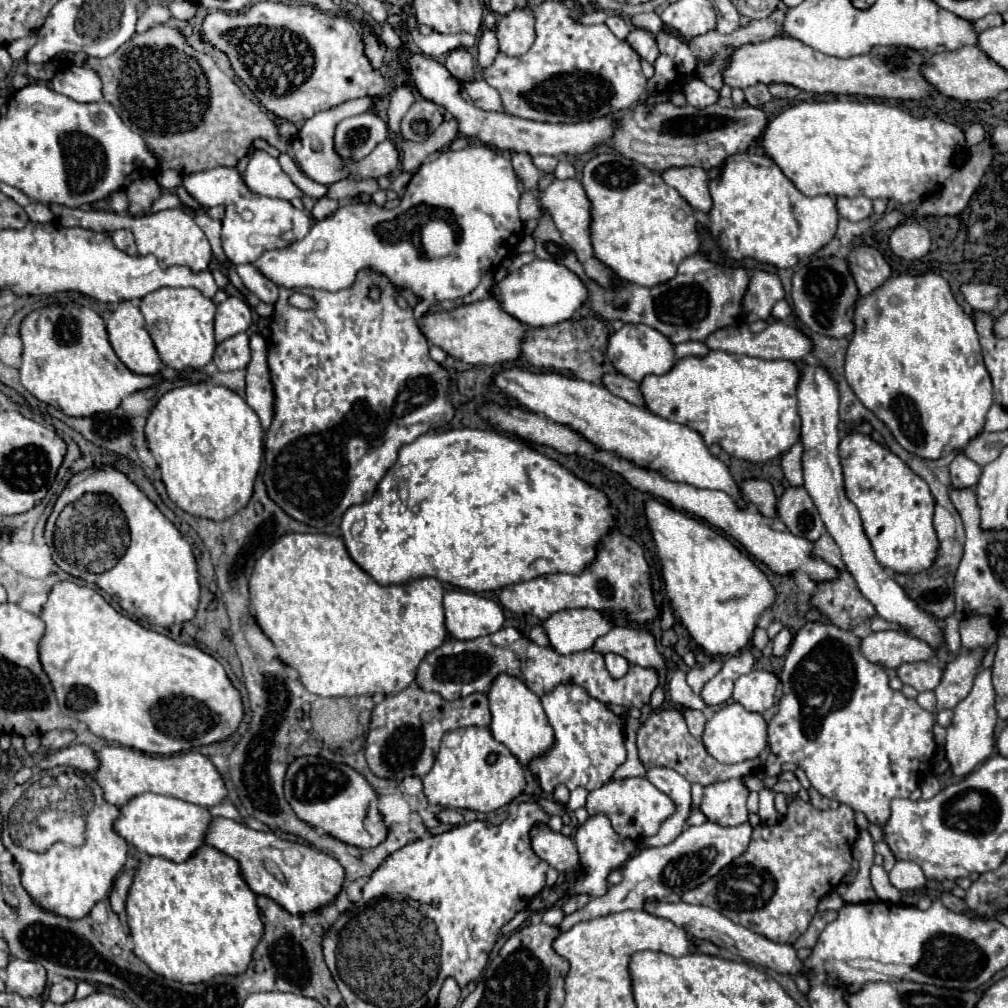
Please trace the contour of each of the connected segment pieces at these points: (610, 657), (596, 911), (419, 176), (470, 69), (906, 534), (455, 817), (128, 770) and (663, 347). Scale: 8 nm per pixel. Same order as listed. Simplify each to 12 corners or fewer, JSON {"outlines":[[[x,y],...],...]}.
{"outlines":[[[606,654],[606,668],[612,678],[628,672],[628,660]],[[750,822],[688,826],[632,856],[560,930],[692,890],[746,852]],[[488,146],[444,150],[394,210],[348,204],[254,264],[286,288],[410,290],[420,318],[522,238]],[[464,48],[446,56],[446,68],[460,82],[474,76],[475,60]],[[862,432],[842,438],[846,496],[876,560],[928,570],[928,484]],[[440,810],[436,818],[442,824],[462,824],[456,810]],[[106,746],[94,778],[124,806],[144,792],[204,808],[226,798],[200,752]],[[624,324],[606,356],[640,382],[676,362],[670,340],[646,324]]]}

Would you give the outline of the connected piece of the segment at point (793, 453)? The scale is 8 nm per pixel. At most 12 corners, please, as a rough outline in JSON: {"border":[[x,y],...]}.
{"border":[[802,444],[782,454],[790,486],[802,486]]}

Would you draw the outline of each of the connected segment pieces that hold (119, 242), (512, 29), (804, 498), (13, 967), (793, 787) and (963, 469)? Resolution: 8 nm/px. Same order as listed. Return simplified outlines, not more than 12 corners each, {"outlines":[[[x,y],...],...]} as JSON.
{"outlines":[[[130,230],[112,232],[116,248],[138,254]],[[530,8],[508,12],[496,26],[500,50],[520,56],[534,44]],[[788,488],[778,516],[794,536],[816,542],[826,532],[804,488]],[[12,958],[6,988],[40,998],[46,970],[38,962]],[[776,782],[772,789],[790,800],[798,794],[800,782]],[[964,452],[950,464],[952,486],[976,486],[982,468]]]}

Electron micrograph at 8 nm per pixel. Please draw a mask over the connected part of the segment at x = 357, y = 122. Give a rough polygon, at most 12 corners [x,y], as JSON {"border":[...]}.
{"border":[[372,114],[336,128],[336,152],[360,160],[386,140],[386,122]]}

